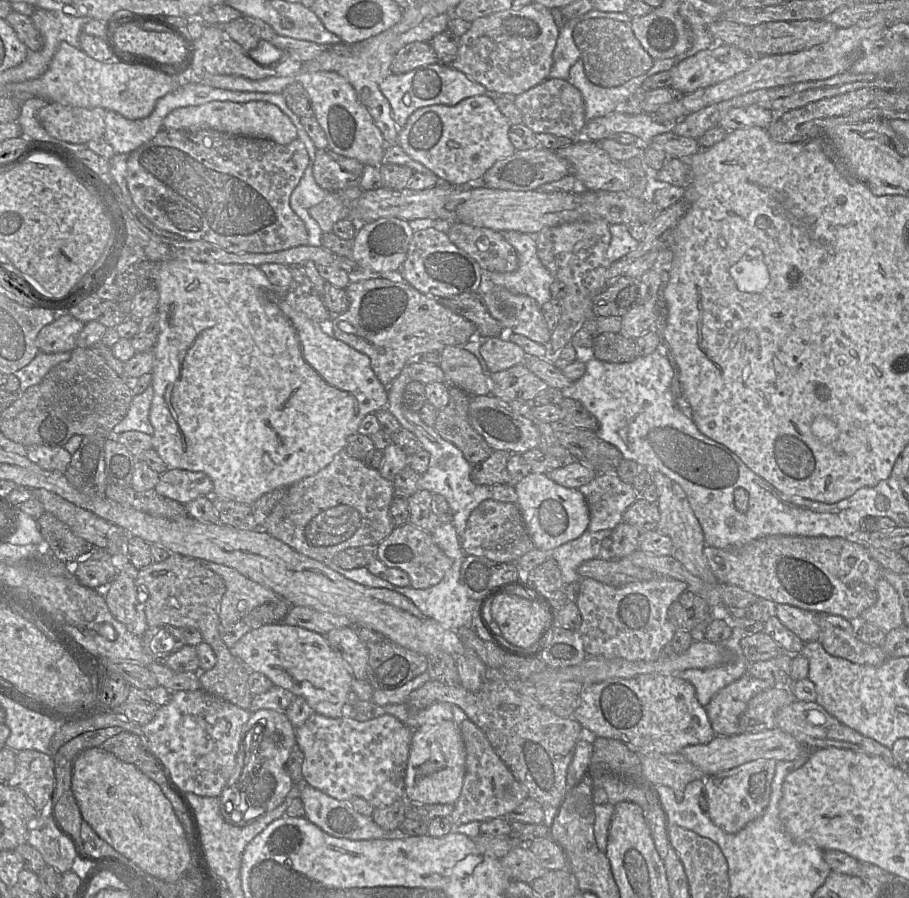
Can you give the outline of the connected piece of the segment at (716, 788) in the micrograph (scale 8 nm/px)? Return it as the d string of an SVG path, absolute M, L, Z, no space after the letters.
M760 759L715 775L705 776L704 796L708 801L706 814L711 821L726 833L734 834L761 816L770 801L777 762L774 759Z

